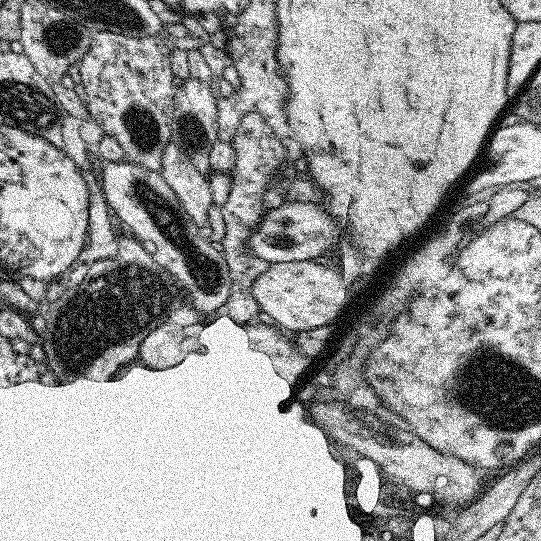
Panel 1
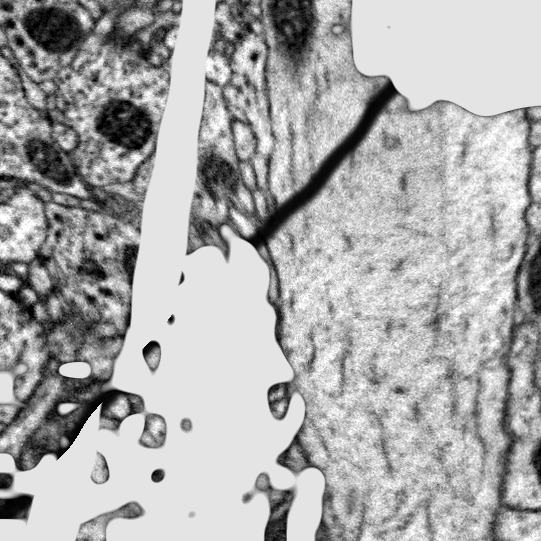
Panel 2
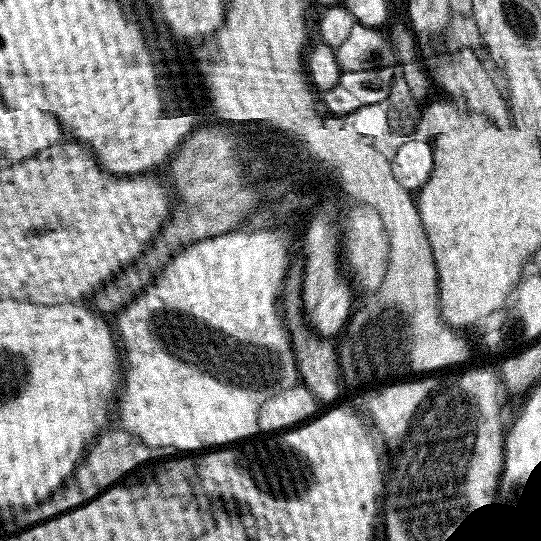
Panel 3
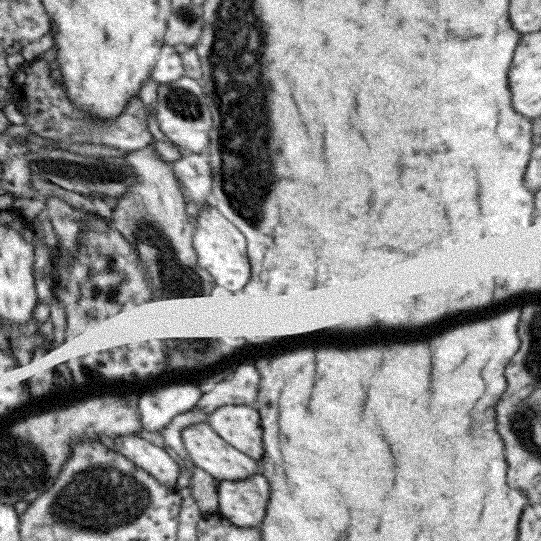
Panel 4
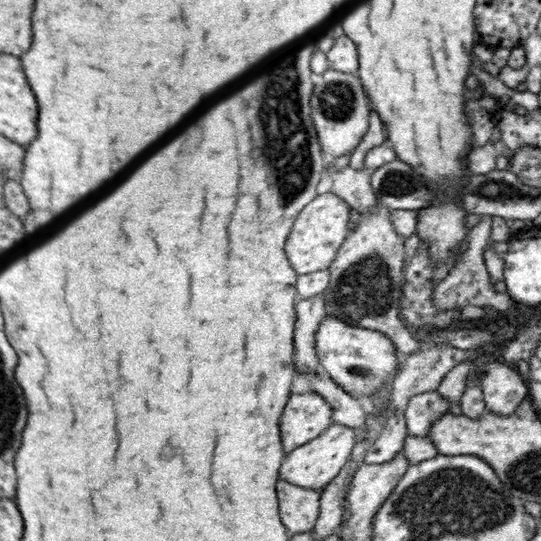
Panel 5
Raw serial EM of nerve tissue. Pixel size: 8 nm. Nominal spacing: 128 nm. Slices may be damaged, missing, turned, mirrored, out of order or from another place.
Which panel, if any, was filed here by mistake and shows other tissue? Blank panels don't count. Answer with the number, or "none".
3

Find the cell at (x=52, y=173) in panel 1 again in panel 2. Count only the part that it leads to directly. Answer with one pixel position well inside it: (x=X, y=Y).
(x=14, y=221)

